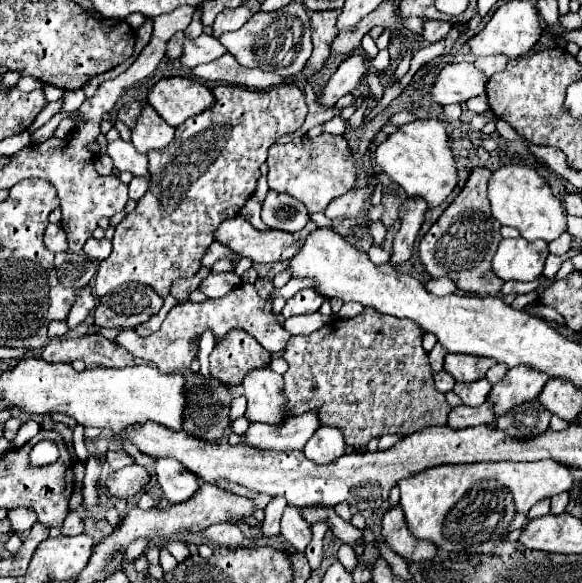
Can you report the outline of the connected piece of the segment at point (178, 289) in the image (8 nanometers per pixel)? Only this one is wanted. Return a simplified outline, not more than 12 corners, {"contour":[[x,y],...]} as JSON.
{"contour":[[202,267],[192,279],[178,279],[172,297],[178,305],[188,303],[210,269]]}

